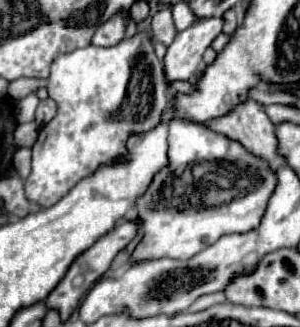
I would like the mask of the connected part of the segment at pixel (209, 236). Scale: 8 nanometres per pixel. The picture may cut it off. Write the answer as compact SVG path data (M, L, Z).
M184 119L170 121L168 145L170 145L168 149L170 167L162 169L154 177L150 189L136 201L136 209L140 213L140 219L144 221L142 225L144 239L132 253L134 263L160 257L190 259L204 247L216 243L222 235L246 233L258 227L266 211L266 203L276 187L276 173L270 171L266 161L250 155L240 143L210 131L206 125L196 125Z

